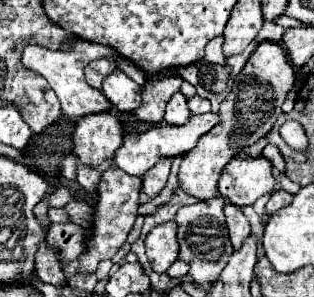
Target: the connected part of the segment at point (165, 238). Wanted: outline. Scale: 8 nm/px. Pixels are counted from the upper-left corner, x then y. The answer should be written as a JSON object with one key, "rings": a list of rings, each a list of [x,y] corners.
{"rings":[[[165,222],[161,226],[155,226],[147,238],[145,238],[147,258],[155,272],[167,272],[167,268],[177,260],[179,256],[179,242],[177,242],[177,224]]]}

